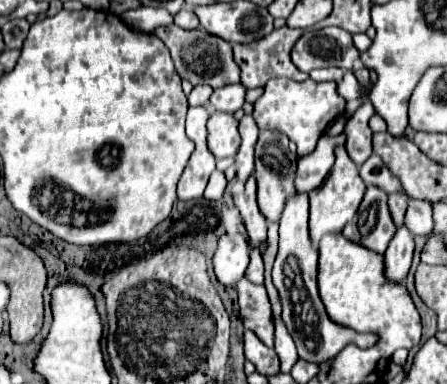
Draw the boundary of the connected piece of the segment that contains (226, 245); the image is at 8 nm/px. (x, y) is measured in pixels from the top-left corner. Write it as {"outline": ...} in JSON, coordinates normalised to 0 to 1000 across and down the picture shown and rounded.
{"outline":[[[544,607],[494,612],[477,664],[477,701],[499,742],[526,742],[557,690],[557,643]]]}

